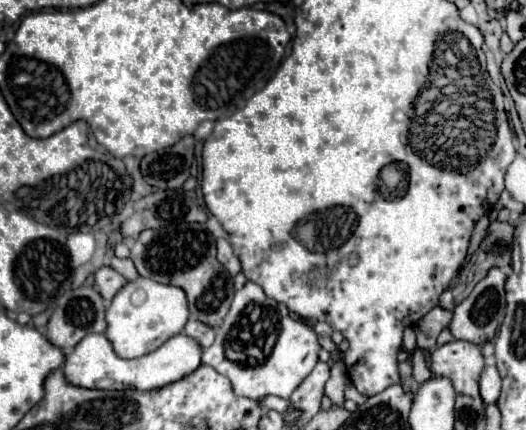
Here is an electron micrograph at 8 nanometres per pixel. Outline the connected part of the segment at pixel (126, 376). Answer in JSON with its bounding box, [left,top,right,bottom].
[63,333,201,391]

